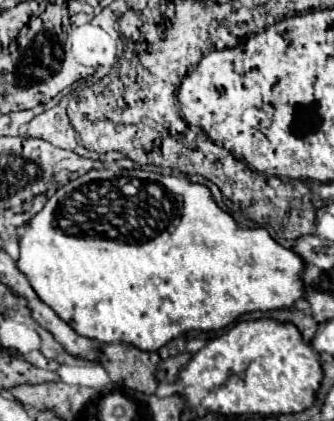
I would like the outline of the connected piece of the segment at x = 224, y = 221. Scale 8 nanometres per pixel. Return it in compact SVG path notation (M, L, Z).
M132 169L130 177L116 175L114 171L88 171L86 175L70 181L62 189L58 189L46 203L46 207L34 215L28 223L28 231L20 237L20 259L18 269L28 277L36 295L56 311L56 315L66 321L78 335L96 339L100 343L130 343L142 351L158 351L168 341L176 339L186 331L218 331L236 321L240 315L250 311L274 311L274 309L290 309L298 299L304 297L304 259L294 251L278 245L270 233L262 227L258 229L242 229L236 221L222 211L210 189L206 185L190 183L182 177L164 177L160 173L146 173L142 169Z

